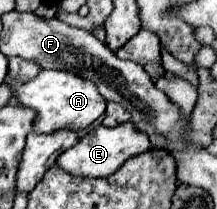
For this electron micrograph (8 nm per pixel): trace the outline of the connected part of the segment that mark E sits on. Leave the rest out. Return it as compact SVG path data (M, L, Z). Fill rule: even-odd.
M122 123L122 125L116 125L116 127L96 127L92 129L90 133L82 135L80 141L66 149L58 159L56 159L56 165L62 167L64 171L72 173L72 175L82 175L82 177L106 177L106 175L112 175L116 173L122 163L130 157L134 157L136 153L142 153L142 151L148 151L150 149L150 141L146 139L146 135L138 133L136 127L132 123Z

